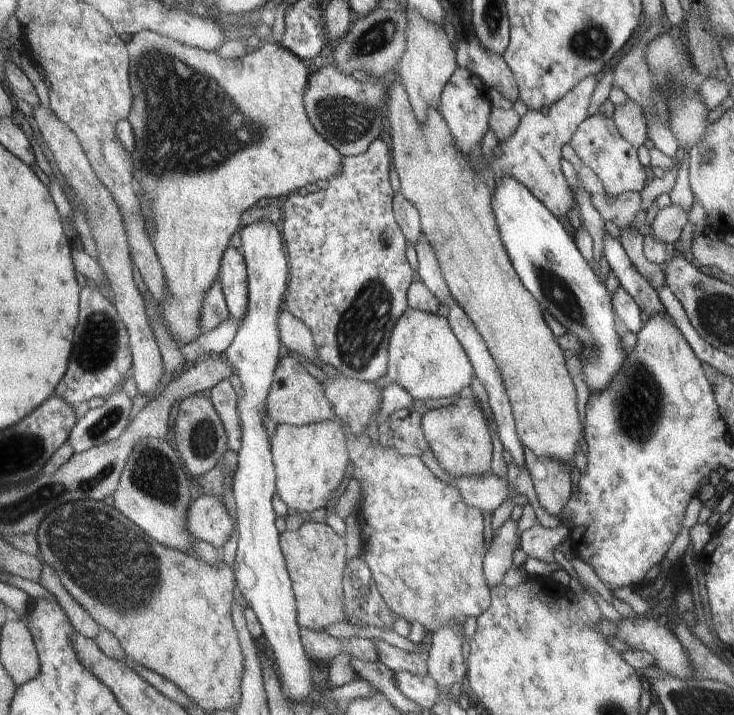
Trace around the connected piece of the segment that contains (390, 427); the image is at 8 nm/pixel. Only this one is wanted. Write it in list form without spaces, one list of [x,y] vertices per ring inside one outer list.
[[[418,410],[396,412],[379,426],[377,440],[384,448],[394,448],[402,456],[423,457],[432,444],[424,431],[424,415]]]

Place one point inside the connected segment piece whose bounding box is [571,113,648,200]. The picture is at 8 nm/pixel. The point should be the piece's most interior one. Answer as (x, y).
(597, 143)

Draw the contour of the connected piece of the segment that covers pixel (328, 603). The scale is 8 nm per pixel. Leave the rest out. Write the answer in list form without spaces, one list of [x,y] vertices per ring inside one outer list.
[[[309,521],[295,532],[282,533],[281,544],[294,580],[301,628],[325,632],[332,624],[346,622],[345,578],[349,563],[346,538],[330,525]]]

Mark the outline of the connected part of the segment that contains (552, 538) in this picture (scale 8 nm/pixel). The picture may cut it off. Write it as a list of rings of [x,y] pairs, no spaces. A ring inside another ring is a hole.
[[[537,522],[523,534],[522,548],[533,559],[554,563],[556,550],[561,549],[571,535],[572,528],[567,528],[565,524],[554,530]]]

